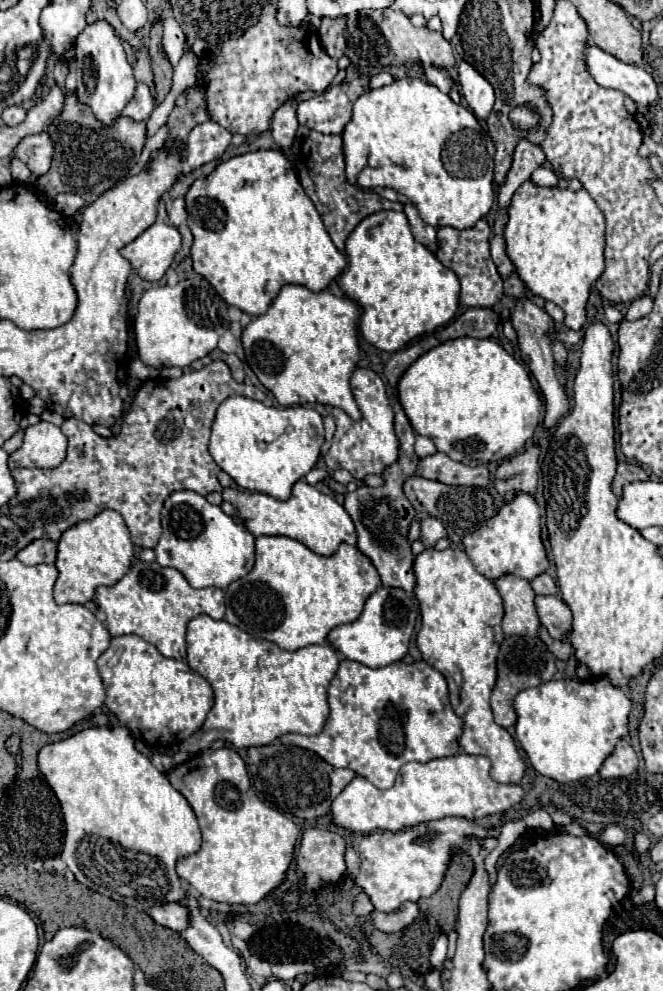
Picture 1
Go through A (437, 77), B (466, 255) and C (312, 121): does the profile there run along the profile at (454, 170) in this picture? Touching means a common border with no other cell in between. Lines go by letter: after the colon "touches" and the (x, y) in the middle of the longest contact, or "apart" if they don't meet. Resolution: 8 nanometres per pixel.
A: touches (435, 86)
B: touches (465, 228)
C: touches (351, 110)

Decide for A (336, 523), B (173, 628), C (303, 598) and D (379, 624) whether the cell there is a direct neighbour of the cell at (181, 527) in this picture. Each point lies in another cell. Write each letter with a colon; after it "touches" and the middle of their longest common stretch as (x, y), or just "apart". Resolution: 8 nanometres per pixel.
A: touches (245, 526)
B: touches (186, 579)
C: touches (251, 568)
D: apart

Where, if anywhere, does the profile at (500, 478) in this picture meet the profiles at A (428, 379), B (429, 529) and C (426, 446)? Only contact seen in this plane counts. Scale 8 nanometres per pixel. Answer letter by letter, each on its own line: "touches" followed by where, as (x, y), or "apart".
A: touches (515, 454)
B: apart
C: apart

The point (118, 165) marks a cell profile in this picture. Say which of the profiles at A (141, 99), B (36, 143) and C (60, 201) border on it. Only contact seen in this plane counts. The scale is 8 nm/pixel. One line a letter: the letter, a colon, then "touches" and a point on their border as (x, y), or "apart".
A: touches (131, 118)
B: touches (52, 155)
C: touches (69, 192)

